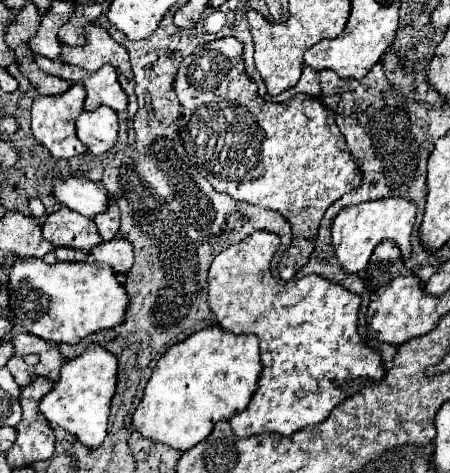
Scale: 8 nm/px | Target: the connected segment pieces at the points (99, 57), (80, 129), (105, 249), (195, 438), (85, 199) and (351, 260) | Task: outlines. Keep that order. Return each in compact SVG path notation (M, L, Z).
M97 24L85 26L83 28L83 36L85 36L85 44L83 46L61 44L61 62L79 66L79 68L83 68L87 72L95 72L103 64L115 66L119 82L121 82L127 98L129 98L127 112L129 112L129 116L133 116L137 112L137 98L135 98L135 92L133 92L135 80L133 80L133 72L131 72L127 50L121 44L117 44L107 34L105 28L101 28Z
M99 106L93 112L83 110L77 118L77 138L93 152L103 154L117 142L117 112L107 106Z
M123 238L101 242L91 250L97 264L107 264L115 274L125 274L133 264L133 248Z
M217 324L199 330L195 334L191 334L189 338L185 338L183 342L173 344L157 362L143 398L139 402L139 406L133 412L133 428L147 440L153 442L161 442L167 444L179 452L185 452L189 448L193 448L195 444L199 444L201 440L205 440L215 422L219 420L227 420L231 414L241 412L243 408L247 408L257 378L261 372L261 358L259 358L259 340L253 334L241 334L235 336L231 332L223 332Z
M67 176L53 180L53 198L57 204L67 206L87 218L93 218L95 214L103 212L103 208L107 208L109 194L103 184Z
M395 198L363 202L339 212L331 226L331 244L341 270L345 274L359 274L367 266L373 248L383 240L395 242L397 248L401 250L401 258L407 260L411 254L409 236L415 224L415 214L417 214L415 204L411 204L409 200L395 200Z

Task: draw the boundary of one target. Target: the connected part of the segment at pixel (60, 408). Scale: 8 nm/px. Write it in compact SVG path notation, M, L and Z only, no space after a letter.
M89 344L79 356L65 360L61 368L59 380L53 388L41 398L43 416L55 424L77 436L77 440L89 448L101 446L107 434L107 418L109 418L109 400L115 392L117 378L117 360L111 352L101 348L99 344Z

